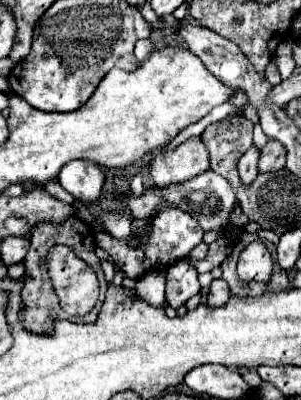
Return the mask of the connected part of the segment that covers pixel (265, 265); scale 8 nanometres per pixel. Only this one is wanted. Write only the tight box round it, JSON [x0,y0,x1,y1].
[238,242,272,282]

